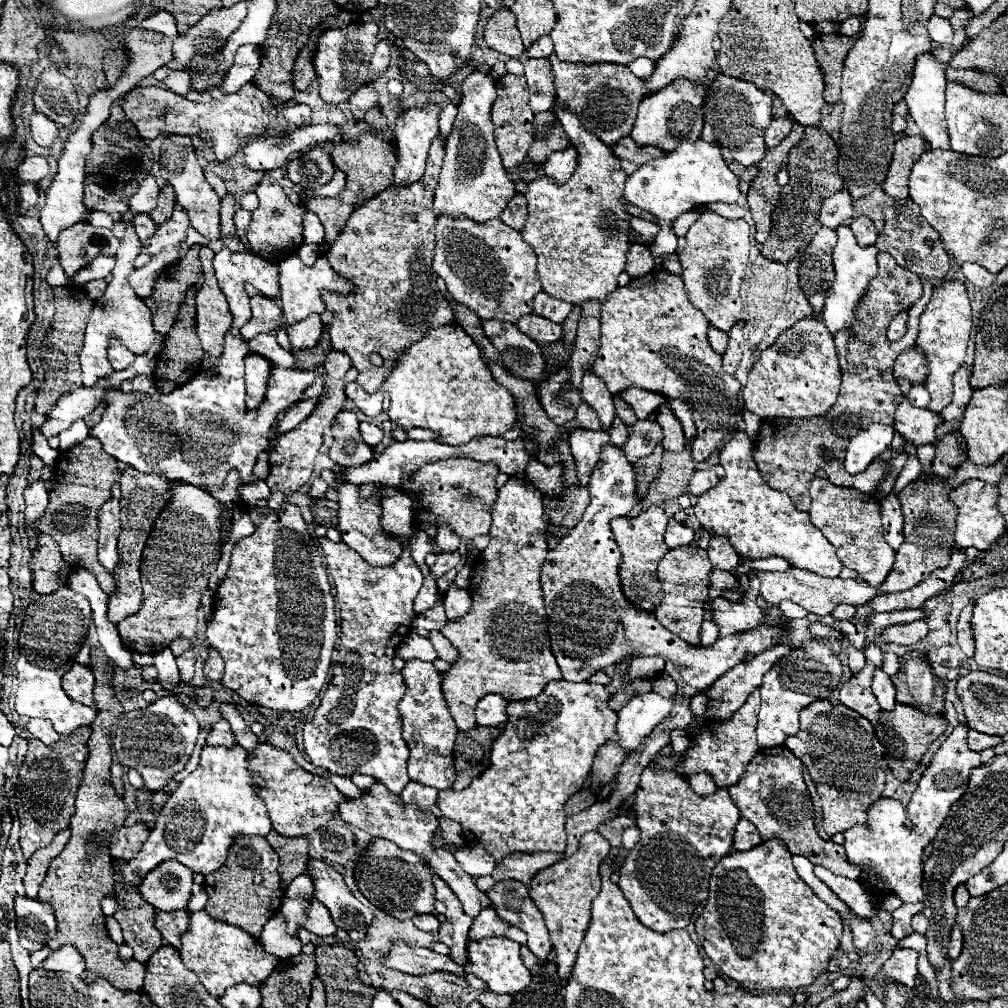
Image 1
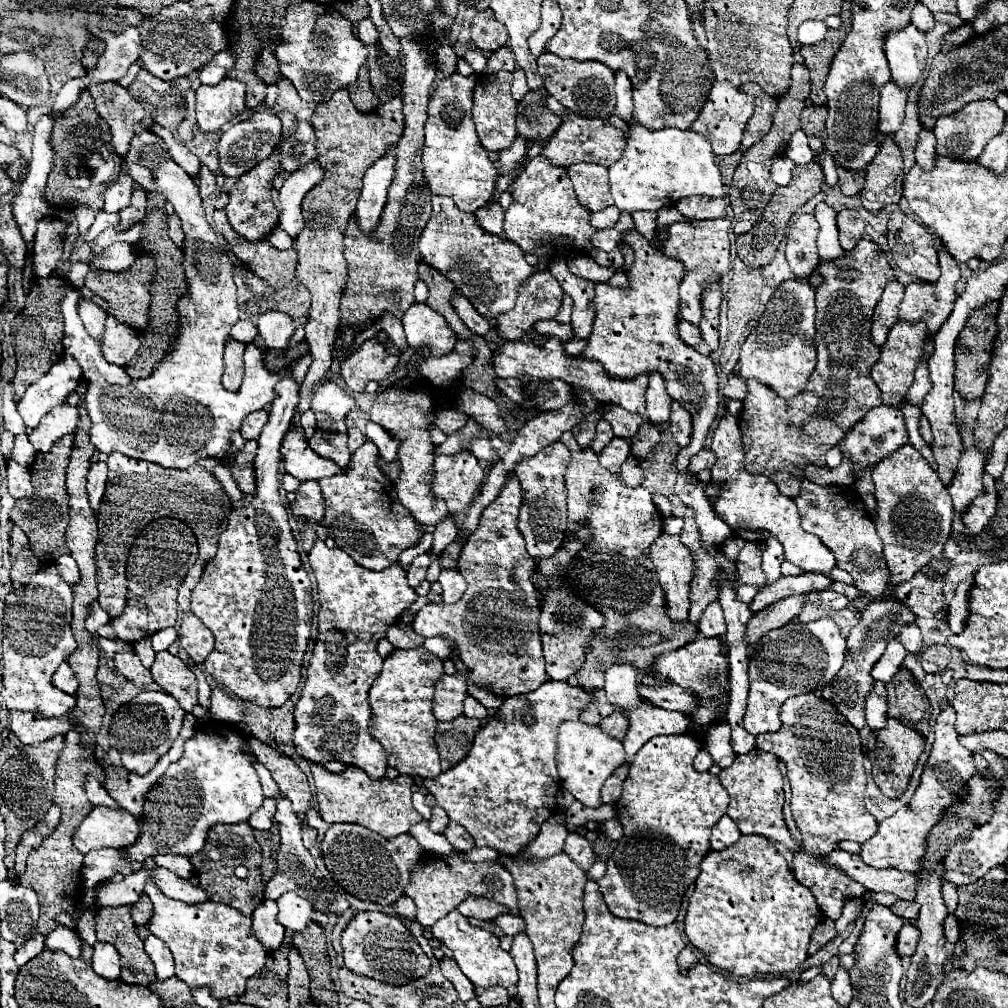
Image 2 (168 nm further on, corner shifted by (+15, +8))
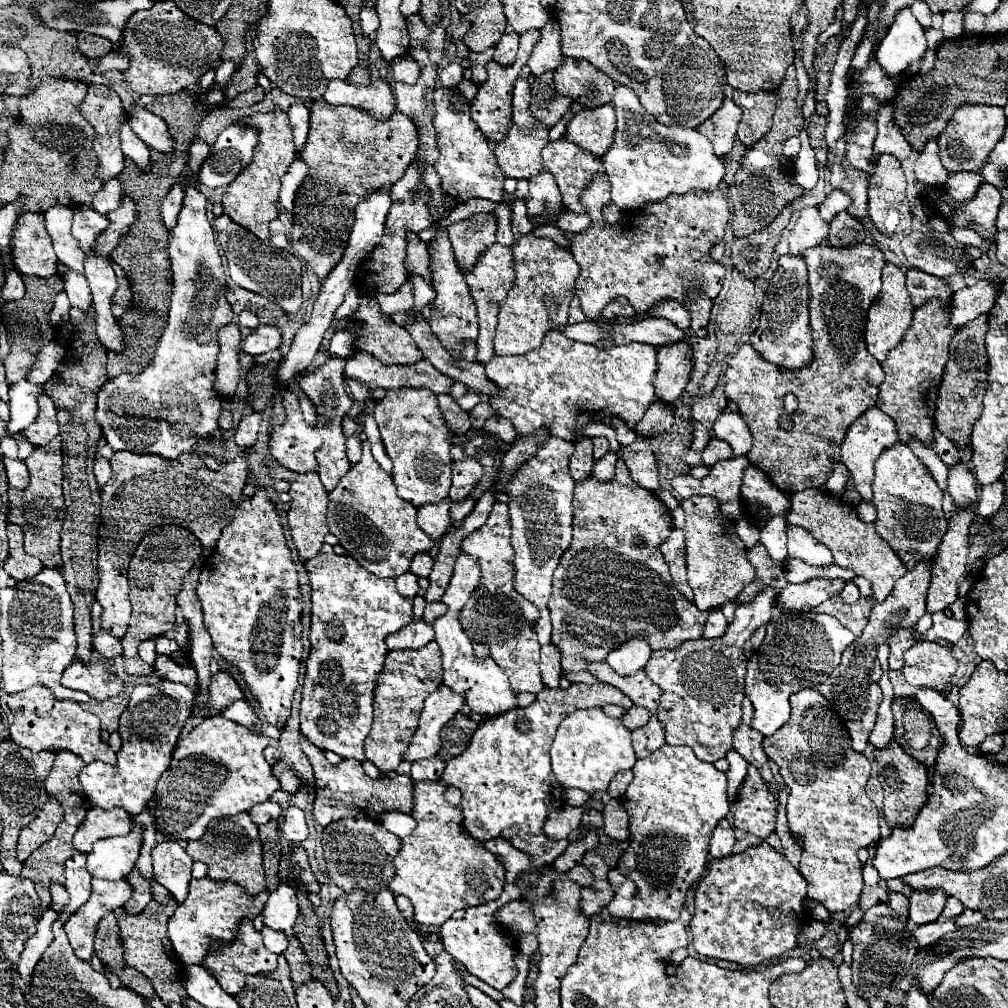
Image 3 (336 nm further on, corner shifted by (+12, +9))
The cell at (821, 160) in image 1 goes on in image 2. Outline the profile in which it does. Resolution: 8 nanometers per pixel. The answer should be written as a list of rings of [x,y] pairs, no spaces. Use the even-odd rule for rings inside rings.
[[[815,158],[813,162],[809,162],[807,166],[797,166],[793,170],[793,178],[787,186],[781,186],[777,188],[777,192],[773,194],[773,200],[771,204],[765,208],[765,214],[763,218],[747,232],[747,234],[741,234],[737,236],[737,256],[743,260],[743,264],[747,268],[761,268],[761,266],[767,266],[777,250],[779,250],[779,244],[783,240],[783,234],[785,234],[785,228],[787,228],[787,222],[789,218],[809,200],[813,198],[819,190],[823,188],[823,170],[819,166],[819,160]]]

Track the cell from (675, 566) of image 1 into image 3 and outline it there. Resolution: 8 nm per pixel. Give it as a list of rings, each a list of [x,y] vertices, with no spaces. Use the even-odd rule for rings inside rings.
[[[674,529],[668,539],[660,545],[660,551],[664,555],[664,561],[670,567],[672,579],[674,579],[674,587],[688,599],[692,601],[692,589],[686,583],[686,553],[684,553],[684,531],[682,529]]]

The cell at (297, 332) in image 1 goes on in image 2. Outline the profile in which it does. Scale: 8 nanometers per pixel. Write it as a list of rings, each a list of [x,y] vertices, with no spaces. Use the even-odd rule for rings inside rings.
[[[265,312],[259,316],[257,328],[267,350],[283,350],[293,334],[293,320],[283,312]]]

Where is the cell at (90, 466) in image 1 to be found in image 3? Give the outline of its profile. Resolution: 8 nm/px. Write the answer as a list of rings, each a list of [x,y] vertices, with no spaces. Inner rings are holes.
[[[60,435],[54,437],[48,445],[36,447],[32,455],[24,461],[30,471],[30,485],[24,491],[8,491],[8,521],[16,523],[24,531],[24,551],[28,555],[38,557],[44,567],[62,567],[60,557],[60,529],[64,523],[64,495],[62,495],[62,449],[60,449]]]

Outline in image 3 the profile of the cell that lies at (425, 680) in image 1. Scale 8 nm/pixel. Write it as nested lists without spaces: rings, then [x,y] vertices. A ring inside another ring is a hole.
[[[436,641],[424,645],[422,649],[388,651],[382,673],[378,675],[374,689],[374,723],[366,737],[366,757],[382,771],[394,771],[412,735],[418,727],[418,717],[424,707],[424,699],[442,683],[442,661]]]

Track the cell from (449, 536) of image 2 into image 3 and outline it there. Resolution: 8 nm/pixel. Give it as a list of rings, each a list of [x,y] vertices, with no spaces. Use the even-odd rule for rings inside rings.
[[[464,499],[464,501],[452,501],[450,503],[450,525],[456,523],[456,519],[464,519],[470,511],[474,509],[474,499]]]

